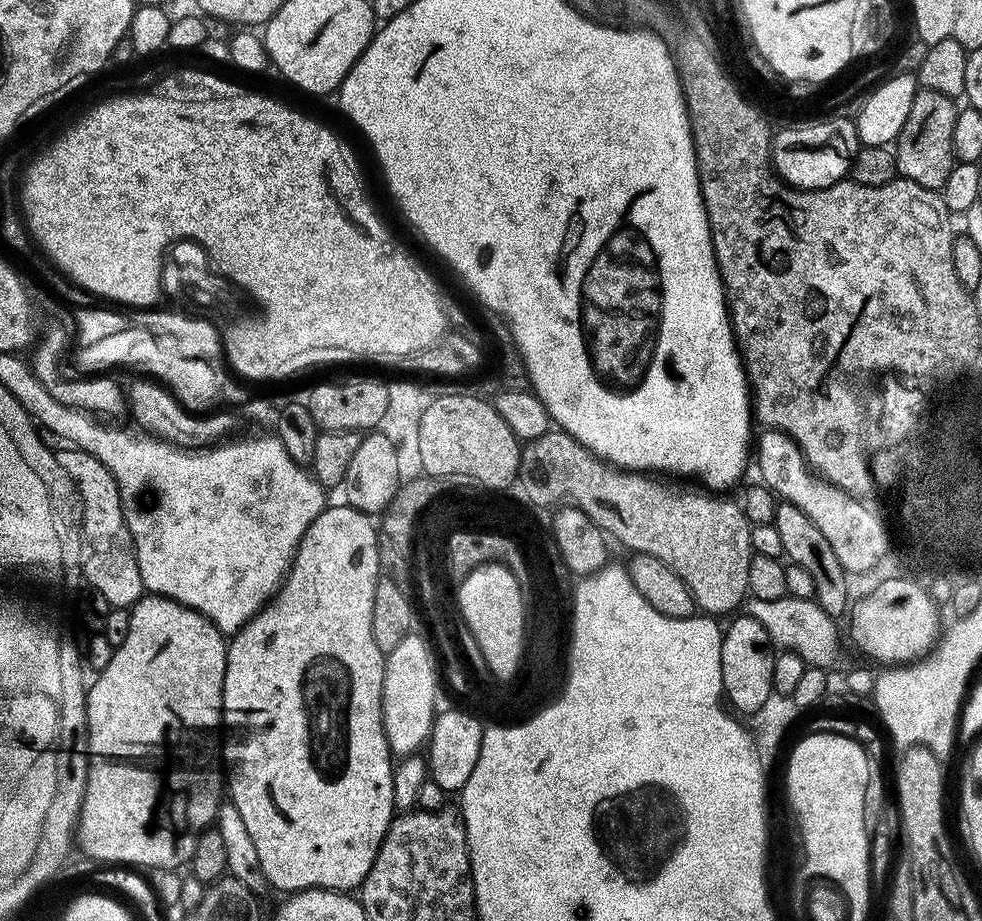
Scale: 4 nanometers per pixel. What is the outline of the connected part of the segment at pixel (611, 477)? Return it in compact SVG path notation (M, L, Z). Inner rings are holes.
M612 470L604 471L608 472L592 472L589 474L588 481L584 484L585 504L582 506L582 512L588 517L595 517L597 521L608 520L605 524L602 524L603 531L607 533L609 537L617 536L626 547L633 548L631 550L633 553L658 558L659 561L666 562L666 564L686 582L688 588L691 590L692 596L696 600L697 607L703 613L714 618L721 618L720 616L730 613L730 615L733 615L736 611L739 611L740 609L738 608L740 606L741 608L743 607L745 600L750 594L750 570L754 557L754 550L752 550L752 531L754 531L754 528L746 515L745 509L739 503L737 505L734 502L716 500L698 492L682 492L658 481L661 479L653 478L648 474L617 474Z

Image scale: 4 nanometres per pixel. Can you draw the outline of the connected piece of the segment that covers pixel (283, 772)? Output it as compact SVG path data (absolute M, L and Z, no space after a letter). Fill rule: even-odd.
M325 507L324 512L312 523L308 533L302 538L292 571L288 573L278 595L272 603L253 618L242 631L235 633L228 644L228 669L225 676L223 723L228 726L228 760L232 763L230 776L230 800L236 803L236 812L252 839L252 848L260 859L260 872L284 894L297 892L343 892L352 894L363 889L368 875L376 865L378 854L384 845L388 831L397 815L395 794L394 755L388 745L384 730L383 682L386 653L374 642L374 598L376 587L382 578L380 572L380 544L382 536L373 517L359 512L357 508ZM352 740L352 756L344 752Z

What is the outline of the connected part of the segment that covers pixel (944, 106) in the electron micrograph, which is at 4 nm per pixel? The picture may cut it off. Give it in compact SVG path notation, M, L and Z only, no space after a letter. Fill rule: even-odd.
M917 91L914 106L910 106L910 118L906 118L906 126L902 126L900 139L894 145L899 175L933 194L946 186L951 172L958 165L954 126L958 126L961 109L956 106L957 101L946 98L944 94Z

